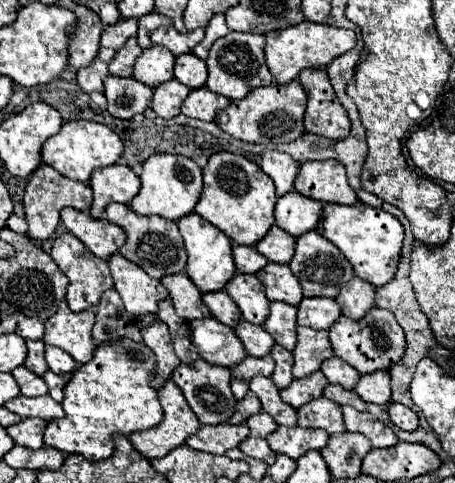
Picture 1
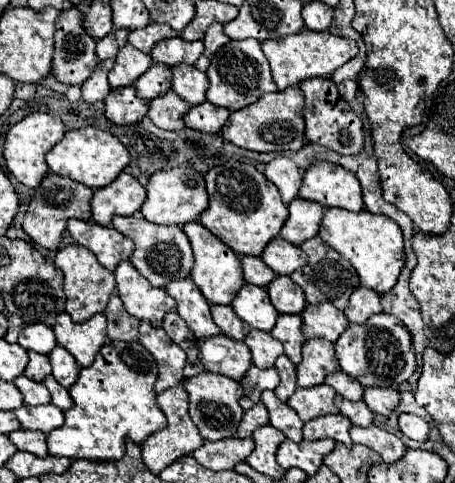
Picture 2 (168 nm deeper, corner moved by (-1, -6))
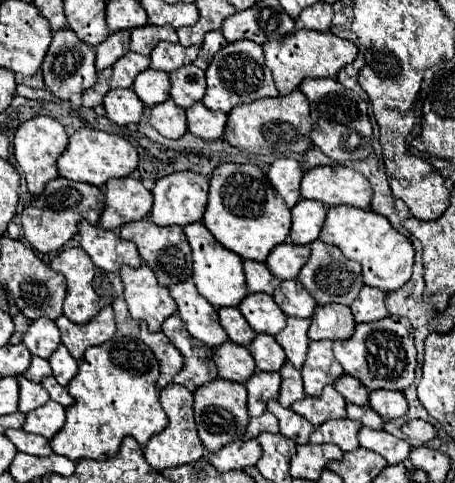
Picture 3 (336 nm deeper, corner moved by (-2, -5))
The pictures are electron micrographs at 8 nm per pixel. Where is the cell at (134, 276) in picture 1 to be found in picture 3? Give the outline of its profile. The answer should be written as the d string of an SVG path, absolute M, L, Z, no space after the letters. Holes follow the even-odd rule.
M124 265L120 269L120 277L124 283L124 299L128 303L130 315L138 321L146 321L150 331L160 331L164 319L176 313L176 303L170 297L168 287L156 281L148 265L138 269Z

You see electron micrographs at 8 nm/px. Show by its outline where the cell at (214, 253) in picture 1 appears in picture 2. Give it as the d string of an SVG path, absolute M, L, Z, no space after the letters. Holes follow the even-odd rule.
M187 222L183 226L183 232L187 234L193 254L195 254L195 266L191 270L191 280L197 284L201 294L211 302L211 304L231 304L239 288L243 286L243 272L239 264L239 256L215 234L211 234L201 222Z

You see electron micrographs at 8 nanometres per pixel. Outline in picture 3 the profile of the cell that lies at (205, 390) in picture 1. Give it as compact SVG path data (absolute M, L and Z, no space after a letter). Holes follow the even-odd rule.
M214 379L208 385L200 387L194 393L194 417L198 427L198 437L208 453L220 451L224 445L242 439L248 427L248 409L246 409L246 387L242 383L232 383L226 379Z

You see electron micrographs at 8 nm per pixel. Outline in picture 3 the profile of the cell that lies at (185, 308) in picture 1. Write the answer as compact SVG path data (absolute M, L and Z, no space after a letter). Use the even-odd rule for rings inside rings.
M192 281L176 283L170 287L170 293L178 305L178 315L186 323L186 329L192 337L212 347L228 341L228 335L218 321L216 309L196 291Z

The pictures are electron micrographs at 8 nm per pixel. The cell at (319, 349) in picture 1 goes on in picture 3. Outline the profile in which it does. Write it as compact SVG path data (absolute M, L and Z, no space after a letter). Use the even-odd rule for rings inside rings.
M310 341L308 355L302 367L306 395L318 397L326 385L336 383L344 375L342 365L332 353L332 341Z

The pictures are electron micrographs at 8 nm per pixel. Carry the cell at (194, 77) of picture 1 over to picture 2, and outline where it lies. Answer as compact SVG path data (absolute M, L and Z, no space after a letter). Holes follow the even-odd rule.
M183 64L183 66L173 66L173 90L189 104L197 106L205 102L205 92L207 92L207 74L197 70L195 66Z

